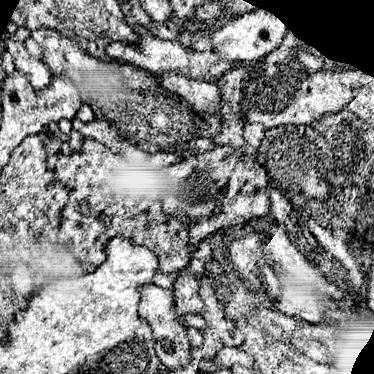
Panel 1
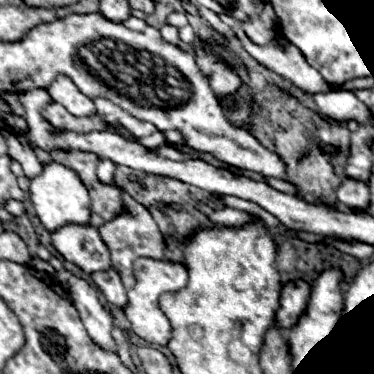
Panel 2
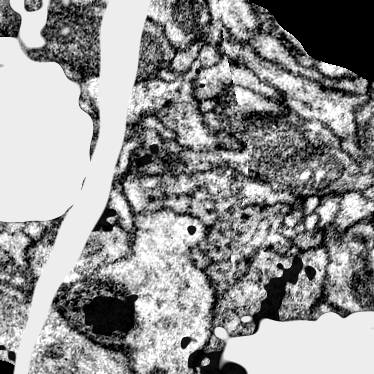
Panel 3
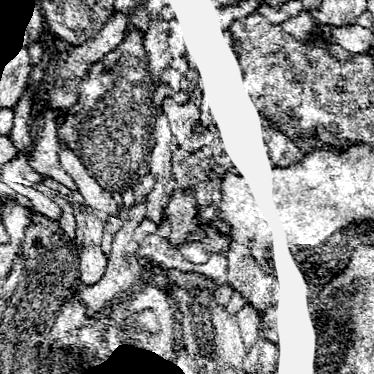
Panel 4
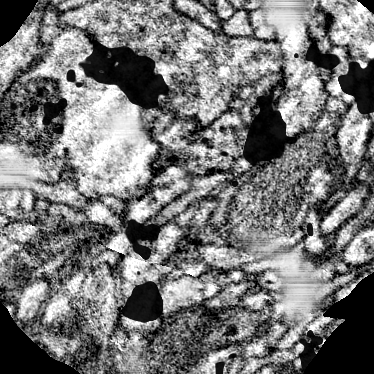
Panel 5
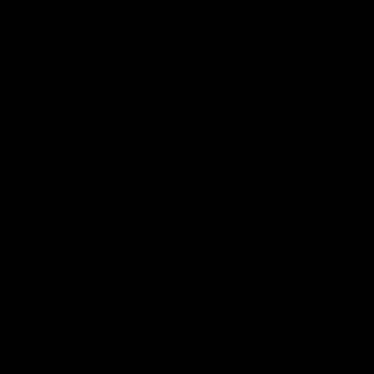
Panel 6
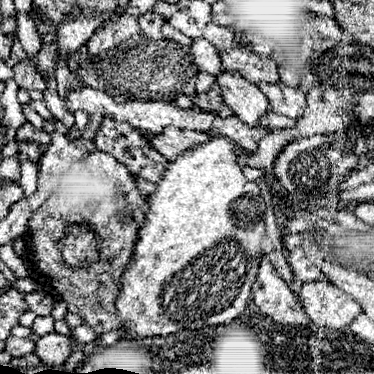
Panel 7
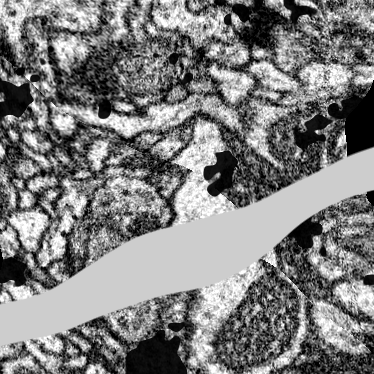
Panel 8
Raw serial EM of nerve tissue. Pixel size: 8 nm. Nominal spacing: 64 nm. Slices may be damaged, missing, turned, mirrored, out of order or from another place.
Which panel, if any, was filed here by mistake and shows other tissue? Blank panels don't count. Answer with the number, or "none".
2

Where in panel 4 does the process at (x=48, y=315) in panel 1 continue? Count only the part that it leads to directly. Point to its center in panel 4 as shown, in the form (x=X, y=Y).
(x=339, y=209)

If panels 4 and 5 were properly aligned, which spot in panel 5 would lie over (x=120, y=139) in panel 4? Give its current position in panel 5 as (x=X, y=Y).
(x=269, y=200)

